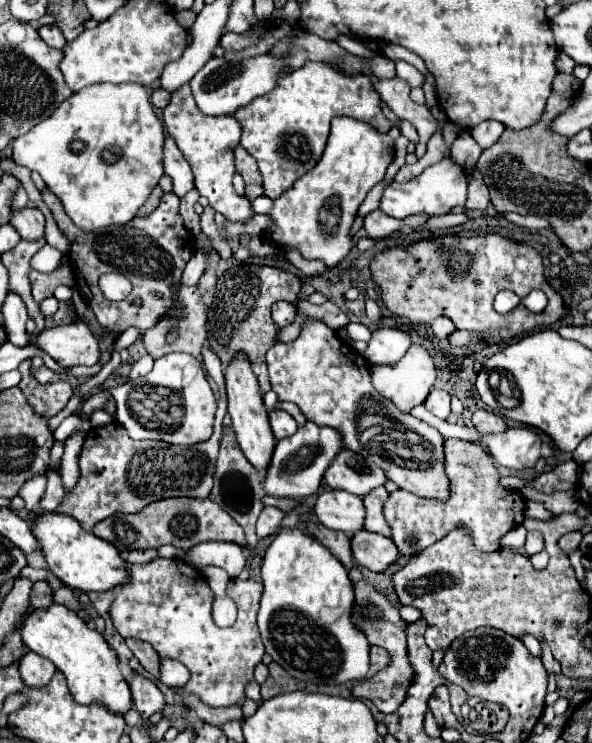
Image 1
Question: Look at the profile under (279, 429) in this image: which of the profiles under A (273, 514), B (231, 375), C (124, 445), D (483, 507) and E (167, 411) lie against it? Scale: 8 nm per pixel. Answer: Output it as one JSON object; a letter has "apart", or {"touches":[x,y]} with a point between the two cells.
{"A":"apart","B":{"touches":[271,427]},"C":"apart","D":"apart","E":"apart"}

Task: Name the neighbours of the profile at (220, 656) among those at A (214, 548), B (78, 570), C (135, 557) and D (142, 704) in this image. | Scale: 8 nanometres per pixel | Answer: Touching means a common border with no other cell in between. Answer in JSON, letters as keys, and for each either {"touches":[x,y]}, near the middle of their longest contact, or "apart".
{"A":{"touches":[191,565]},"B":{"touches":[127,581]},"C":{"touches":[144,562]},"D":"apart"}

